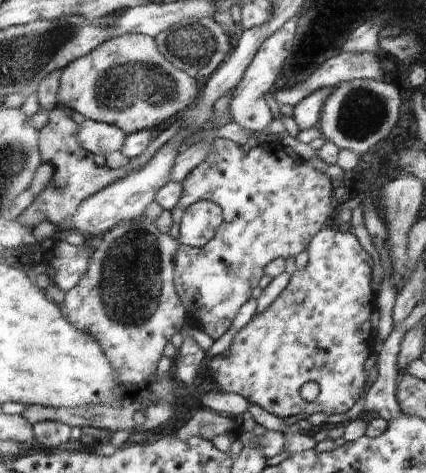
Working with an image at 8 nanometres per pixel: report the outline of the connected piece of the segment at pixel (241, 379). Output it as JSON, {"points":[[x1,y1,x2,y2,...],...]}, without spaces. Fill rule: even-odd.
{"points":[[322,229,314,239,311,240,307,248,308,262,303,269,296,269,291,275,287,287,280,293,280,295,267,307,263,312,253,315,252,319,241,328,235,335,229,348,224,353,213,357,209,365,205,368,206,375,213,378,215,383,220,387,223,393,234,393,241,395,247,399,252,405,259,405,268,413,275,415,281,419,293,417,293,415,306,414,308,416,313,413,325,413,326,415,335,415,336,413,345,414,346,411,355,405,356,401,360,399,365,393,367,397,368,389,371,389,374,371,367,371,367,361,371,361,371,357,375,357,375,309,376,302,379,299,379,292,375,291,375,257,371,257,371,253,367,253,367,249,363,249,363,241,359,241,359,233,351,232,349,229],[307,381,316,382,319,386,320,392,317,398,309,402,301,397,301,387]]}

